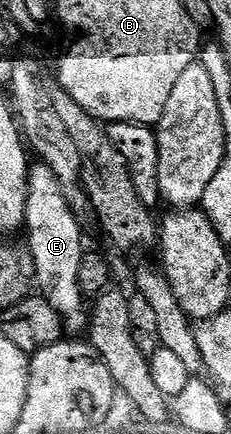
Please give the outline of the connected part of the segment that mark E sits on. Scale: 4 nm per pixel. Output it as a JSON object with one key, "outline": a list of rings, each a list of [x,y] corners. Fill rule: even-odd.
{"outline":[[[43,163],[33,164],[28,170],[28,210],[24,225],[28,229],[26,244],[34,259],[35,288],[39,296],[48,301],[54,311],[58,311],[69,334],[83,334],[89,328],[89,314],[86,305],[84,309],[86,298],[78,283],[78,271],[82,268],[86,252],[84,233],[80,230],[82,221],[74,215],[70,203],[66,203],[66,195],[62,195],[62,187],[54,171]]]}

